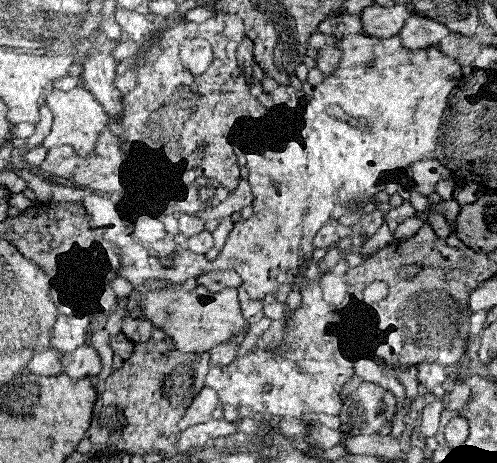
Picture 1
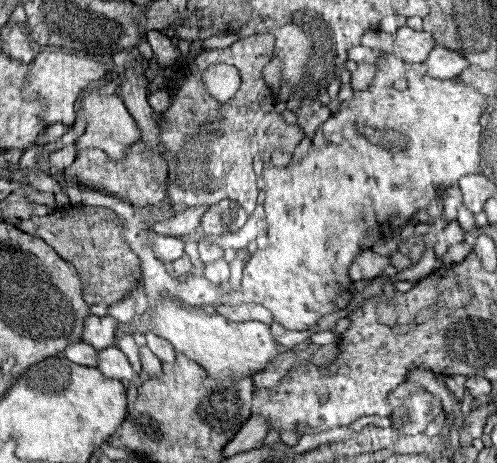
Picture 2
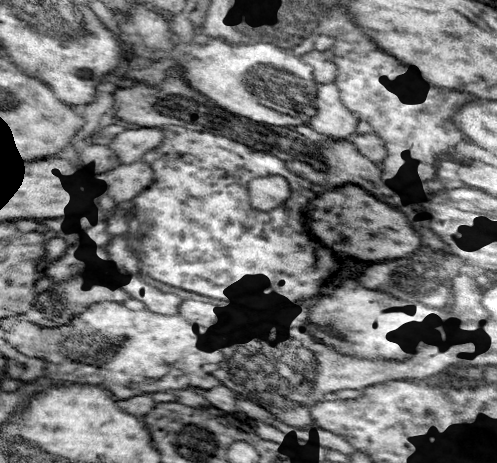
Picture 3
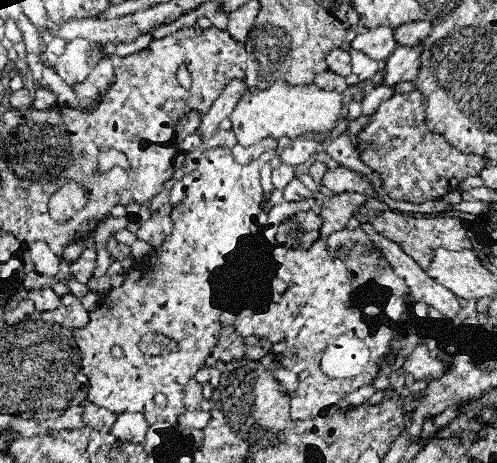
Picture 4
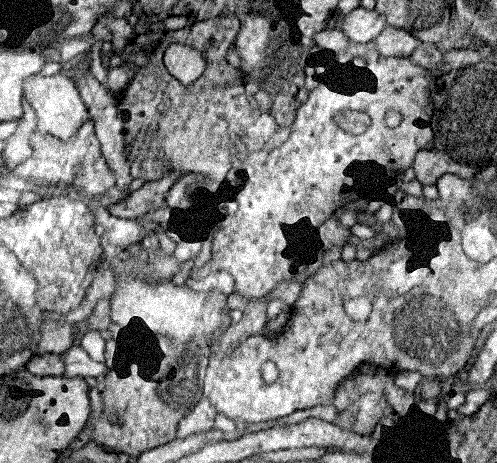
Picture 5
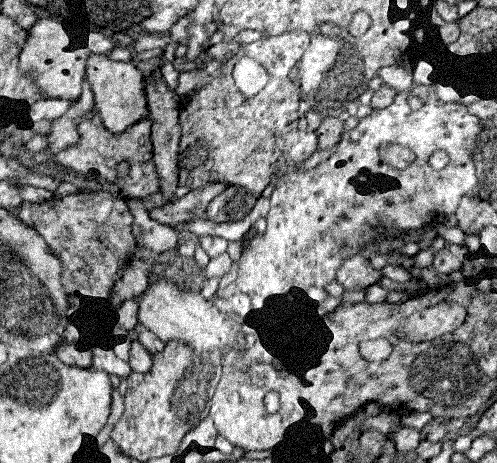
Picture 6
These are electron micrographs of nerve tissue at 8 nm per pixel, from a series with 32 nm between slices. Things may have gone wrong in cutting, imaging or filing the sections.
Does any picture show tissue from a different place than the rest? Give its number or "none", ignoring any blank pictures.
3

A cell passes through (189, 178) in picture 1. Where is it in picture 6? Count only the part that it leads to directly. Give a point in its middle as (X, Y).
(246, 140)

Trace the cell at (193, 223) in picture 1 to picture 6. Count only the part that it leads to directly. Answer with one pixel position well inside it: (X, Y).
(214, 248)

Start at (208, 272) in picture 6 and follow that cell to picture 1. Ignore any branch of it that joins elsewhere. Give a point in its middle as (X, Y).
(202, 242)

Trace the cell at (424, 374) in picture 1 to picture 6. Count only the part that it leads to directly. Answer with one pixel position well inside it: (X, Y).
(436, 432)

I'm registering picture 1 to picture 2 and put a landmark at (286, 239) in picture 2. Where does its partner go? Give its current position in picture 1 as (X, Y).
(269, 209)

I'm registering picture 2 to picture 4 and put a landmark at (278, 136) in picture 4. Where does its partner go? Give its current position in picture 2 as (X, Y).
(216, 315)

